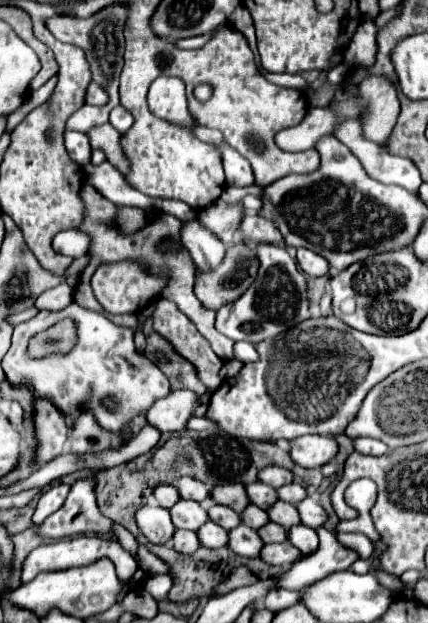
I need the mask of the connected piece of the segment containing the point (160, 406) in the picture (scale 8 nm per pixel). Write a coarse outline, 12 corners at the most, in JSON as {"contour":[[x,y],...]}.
{"contour":[[174,390],[148,410],[148,424],[180,432],[200,406],[192,390]]}

